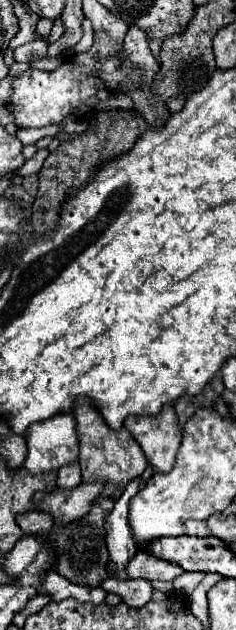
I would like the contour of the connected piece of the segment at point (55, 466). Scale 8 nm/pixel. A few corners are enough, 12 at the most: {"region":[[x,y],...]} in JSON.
{"region":[[57,414],[27,430],[25,468],[57,472],[75,462],[73,414]]}

